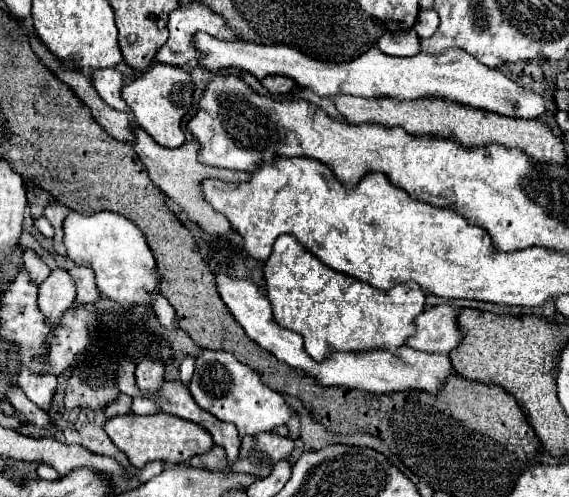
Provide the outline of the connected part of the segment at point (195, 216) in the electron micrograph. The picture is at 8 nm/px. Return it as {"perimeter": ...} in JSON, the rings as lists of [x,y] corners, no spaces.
{"perimeter":[[[132,126],[132,134],[134,134],[134,142],[132,142],[132,148],[134,152],[140,156],[142,164],[146,166],[146,170],[150,172],[150,180],[160,188],[164,190],[164,194],[168,198],[172,198],[180,208],[182,212],[190,218],[190,222],[198,224],[202,228],[202,232],[206,234],[226,234],[228,230],[232,230],[230,222],[226,224],[226,216],[220,214],[220,212],[214,212],[214,208],[210,204],[206,204],[206,200],[202,198],[202,192],[198,188],[198,184],[204,180],[204,178],[220,178],[224,182],[242,182],[242,180],[248,180],[248,172],[236,172],[236,170],[226,170],[226,168],[210,168],[206,164],[200,164],[198,162],[198,142],[186,142],[182,144],[180,148],[164,148],[160,144],[154,142],[154,138],[150,138],[150,134],[140,128],[140,126]]]}

